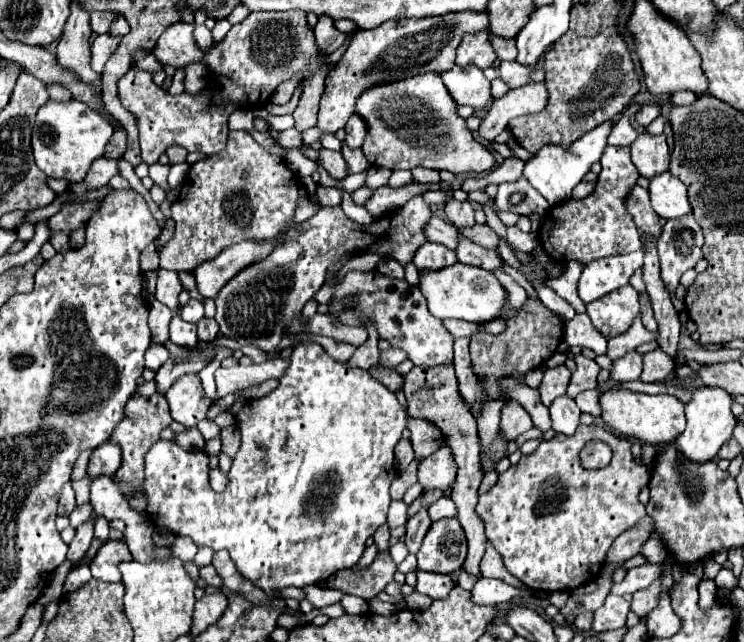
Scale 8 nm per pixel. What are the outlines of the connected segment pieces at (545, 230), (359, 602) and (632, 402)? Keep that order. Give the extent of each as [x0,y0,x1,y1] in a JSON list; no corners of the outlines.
[[540,146,642,264],[340,594,370,616],[600,388,686,444]]

